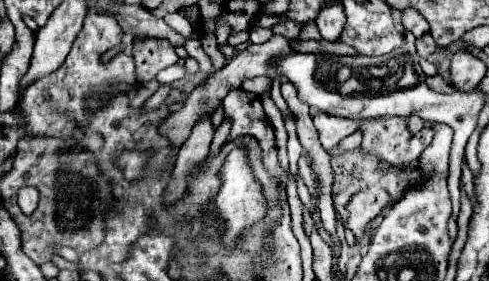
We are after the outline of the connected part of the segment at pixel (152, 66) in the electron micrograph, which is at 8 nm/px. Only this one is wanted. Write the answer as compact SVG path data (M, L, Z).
M142 38L134 40L132 56L136 60L136 72L140 82L152 80L162 68L178 62L174 46L164 38Z

